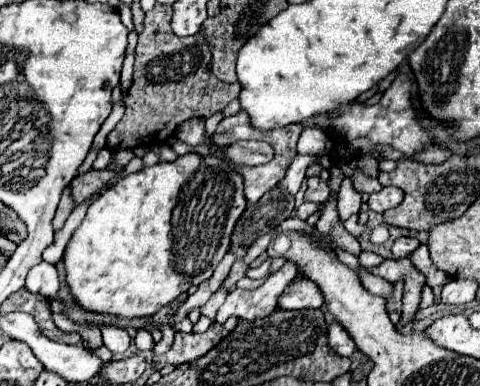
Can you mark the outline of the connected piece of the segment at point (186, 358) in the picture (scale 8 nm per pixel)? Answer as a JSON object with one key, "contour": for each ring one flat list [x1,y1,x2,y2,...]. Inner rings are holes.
{"contour":[[213,323,205,333,175,333,175,341,171,349,155,357,155,365,181,365,181,363,191,363,199,357,203,357,207,351,211,351,229,331,225,325]]}

